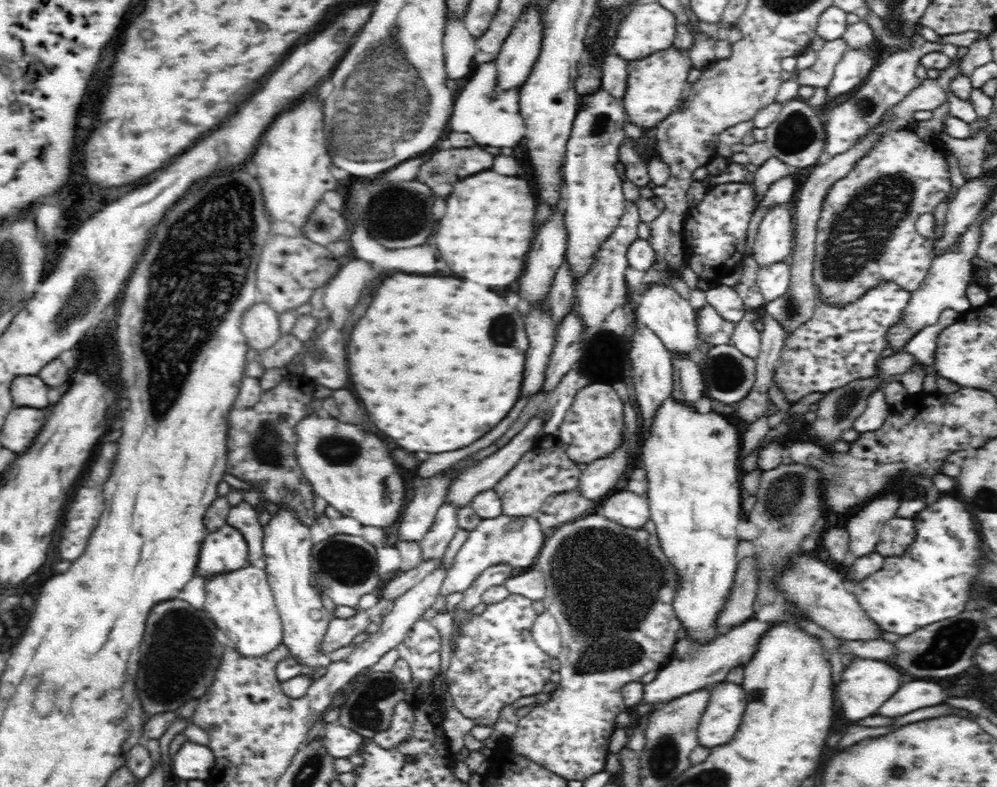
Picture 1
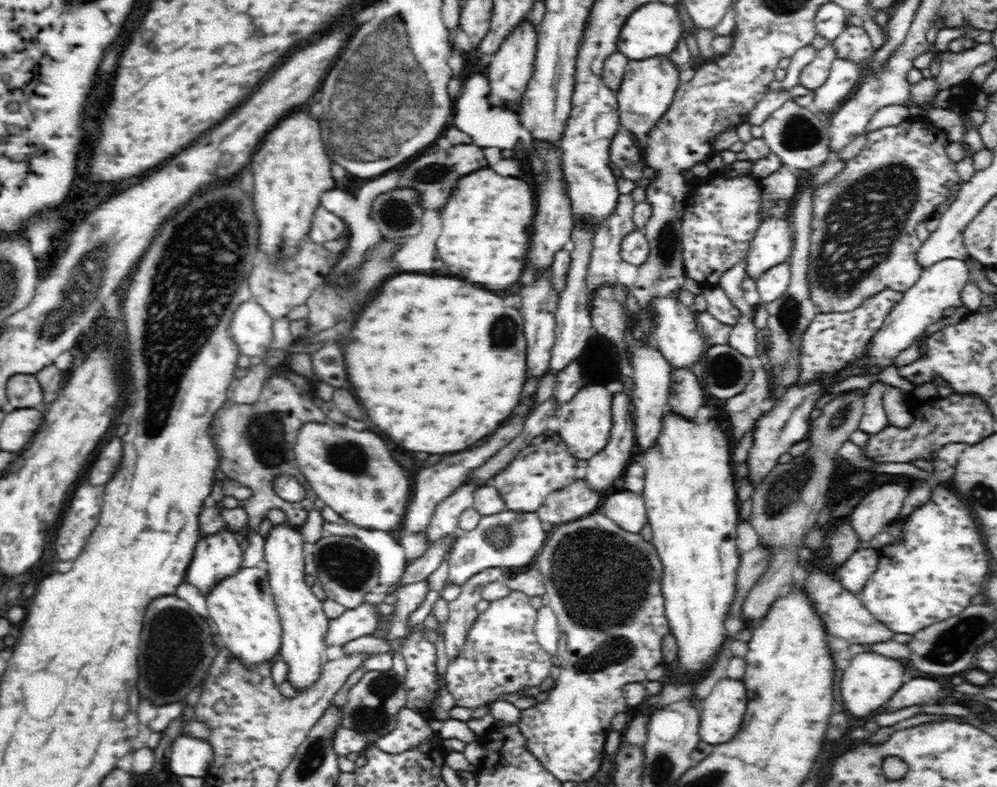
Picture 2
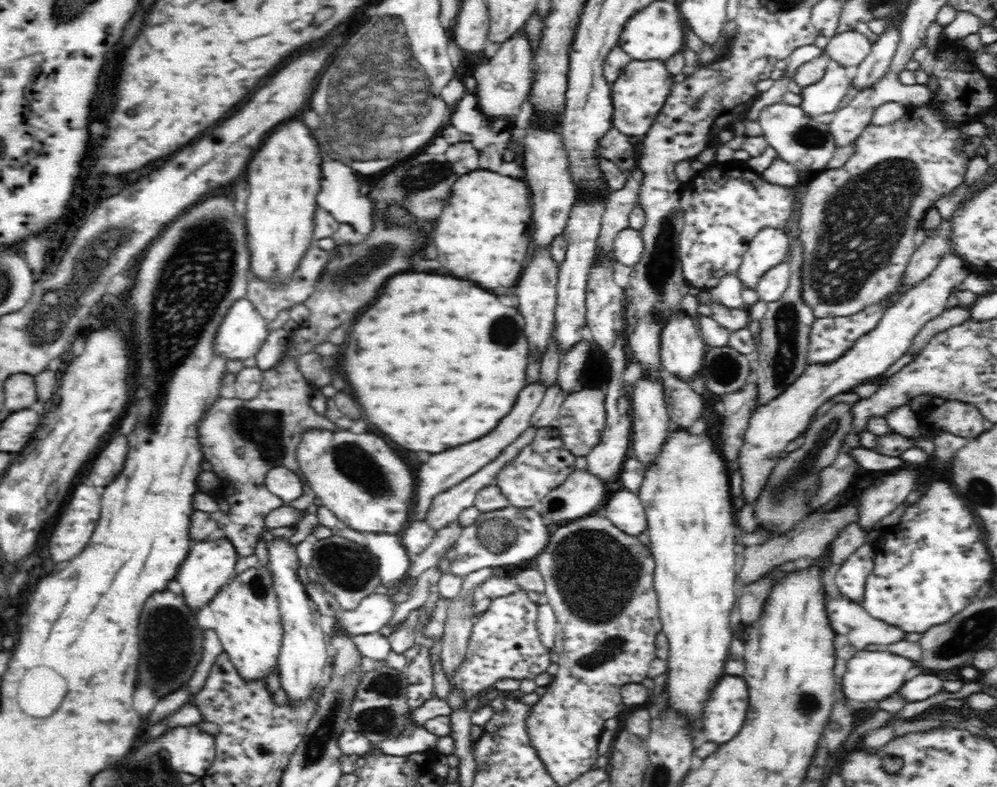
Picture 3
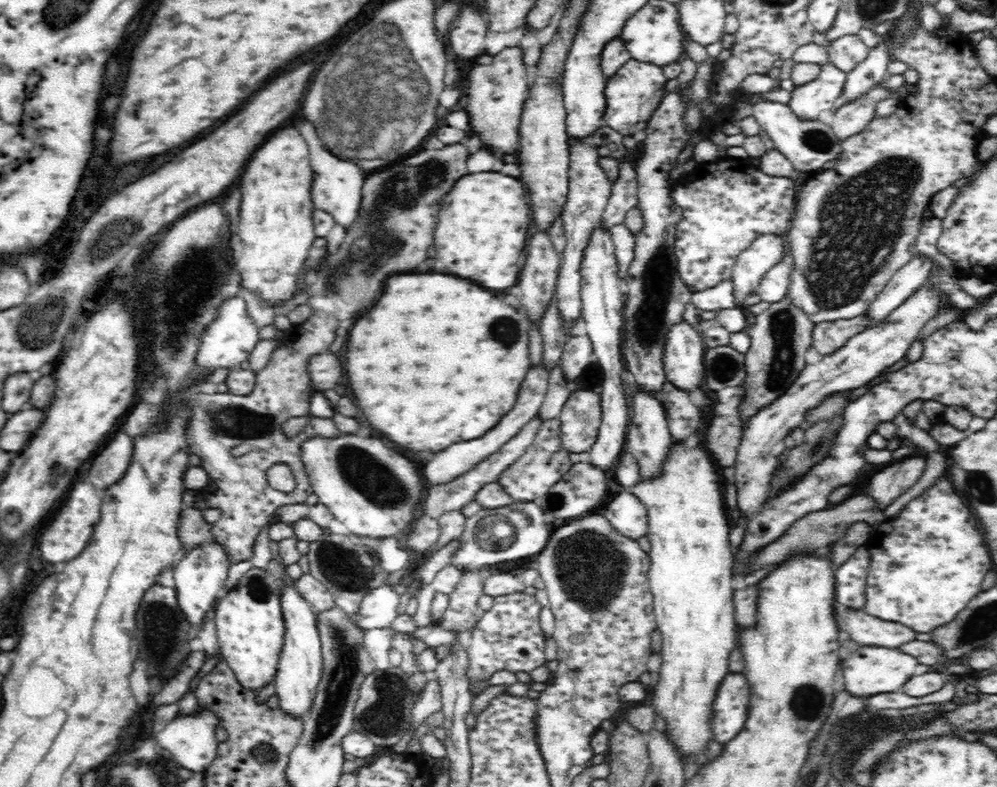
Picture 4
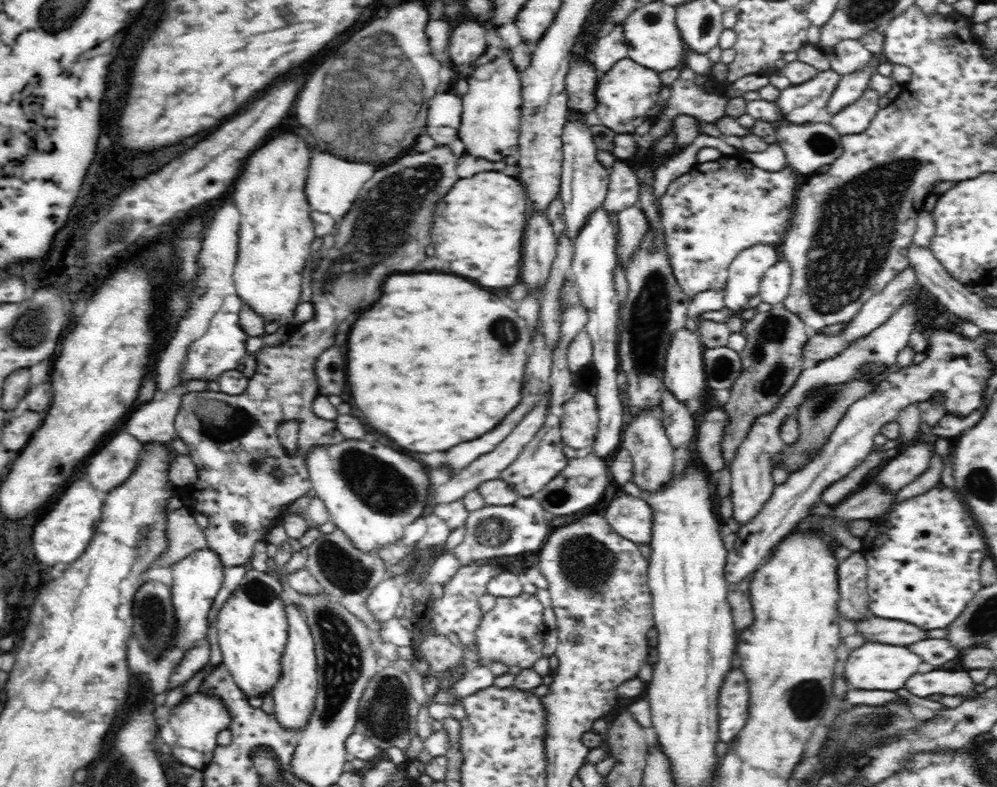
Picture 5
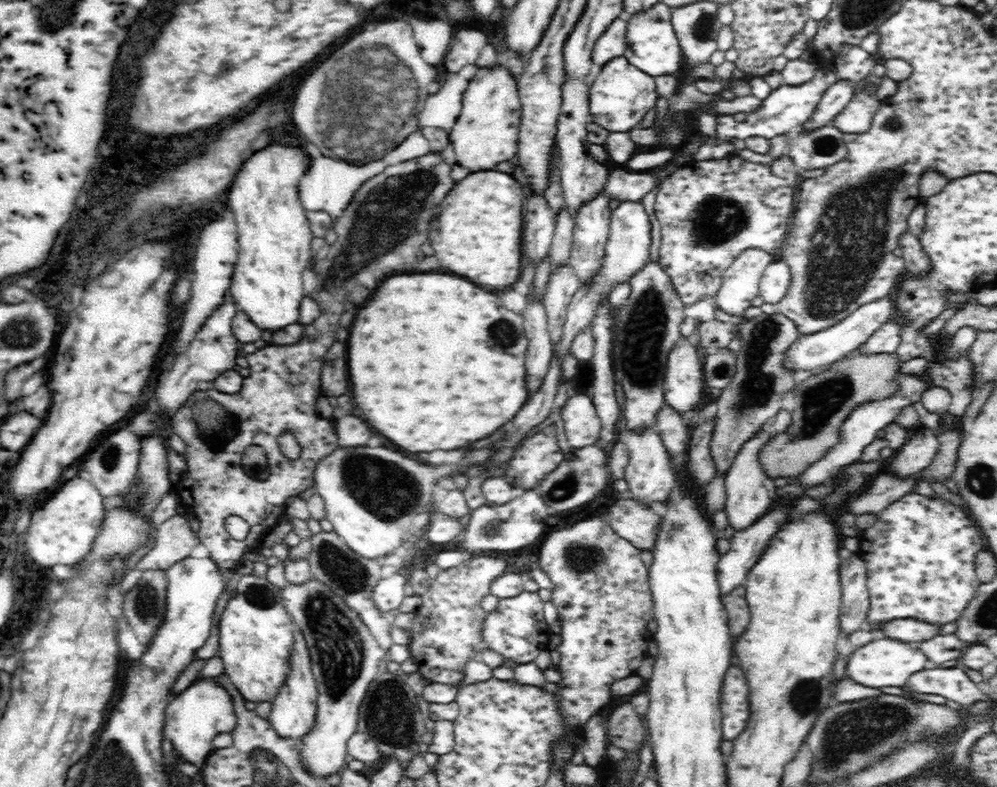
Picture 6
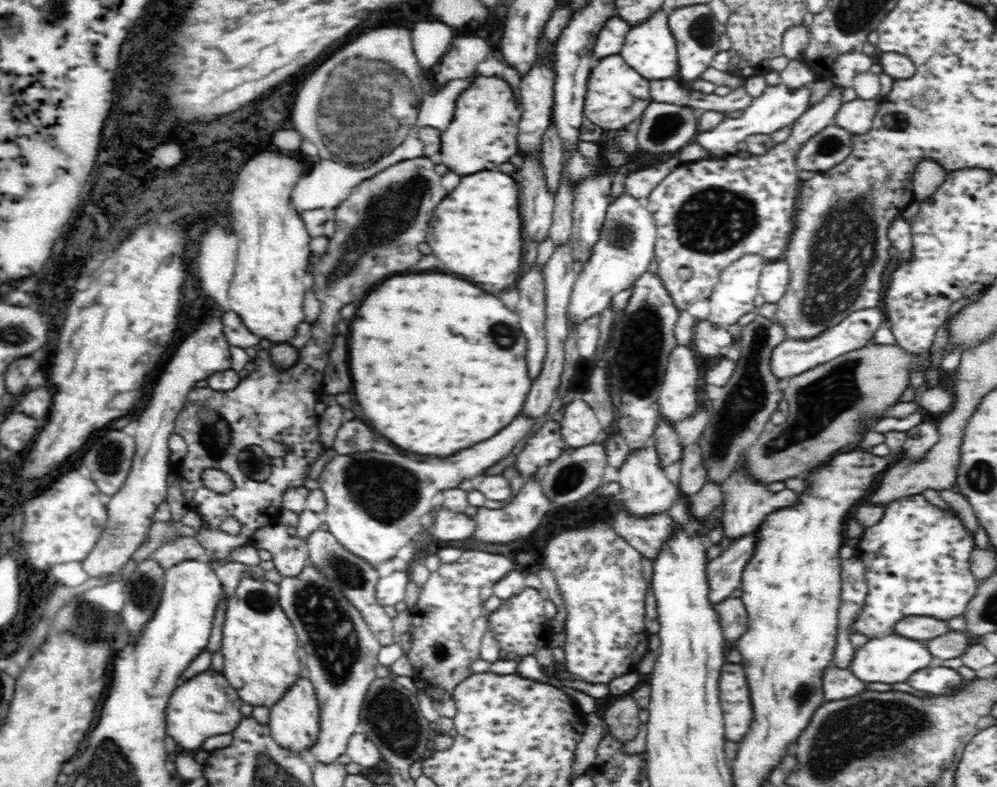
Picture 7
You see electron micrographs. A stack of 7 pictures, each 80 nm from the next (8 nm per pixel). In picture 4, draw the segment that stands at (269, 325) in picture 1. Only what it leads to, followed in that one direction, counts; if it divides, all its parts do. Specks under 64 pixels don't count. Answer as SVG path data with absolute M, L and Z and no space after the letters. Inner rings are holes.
M234 296L230 302L222 304L218 310L218 318L210 324L210 330L202 336L202 350L198 350L198 362L202 362L202 371L215 371L218 369L236 369L248 360L250 352L258 342L258 329L254 321L244 312L244 299Z

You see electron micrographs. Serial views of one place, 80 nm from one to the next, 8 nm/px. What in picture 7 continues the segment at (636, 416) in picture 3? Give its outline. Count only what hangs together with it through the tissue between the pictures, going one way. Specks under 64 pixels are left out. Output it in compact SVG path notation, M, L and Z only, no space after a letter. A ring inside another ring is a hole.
M651 444L644 450L637 450L629 455L629 458L617 470L616 482L621 487L618 497L622 499L624 511L634 517L666 513L673 504L682 499L679 488L666 478L661 462L659 462L657 448Z

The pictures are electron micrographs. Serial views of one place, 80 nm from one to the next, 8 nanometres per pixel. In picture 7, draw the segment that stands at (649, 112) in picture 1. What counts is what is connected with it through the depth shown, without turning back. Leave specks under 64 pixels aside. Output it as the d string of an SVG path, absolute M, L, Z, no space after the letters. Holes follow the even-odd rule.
M620 54L600 58L588 78L583 106L584 116L605 130L632 127L637 119L641 118L646 106L652 102L649 90L649 80L632 69Z

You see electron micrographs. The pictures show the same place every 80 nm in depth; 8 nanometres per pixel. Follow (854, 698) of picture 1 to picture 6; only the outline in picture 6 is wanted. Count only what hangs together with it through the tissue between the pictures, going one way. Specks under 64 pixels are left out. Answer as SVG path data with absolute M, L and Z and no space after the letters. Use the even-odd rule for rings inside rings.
M875 638L872 642L857 648L847 660L846 676L859 685L870 688L882 686L904 686L912 674L924 670L928 658L915 643L896 641L894 638Z

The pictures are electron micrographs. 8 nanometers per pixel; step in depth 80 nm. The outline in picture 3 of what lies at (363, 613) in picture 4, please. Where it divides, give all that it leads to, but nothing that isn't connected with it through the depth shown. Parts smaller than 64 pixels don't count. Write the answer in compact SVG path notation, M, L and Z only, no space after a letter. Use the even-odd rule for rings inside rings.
M379 589L364 596L358 608L339 613L337 624L343 632L349 632L348 636L378 632L389 624L397 606L398 603L393 600L392 594Z

